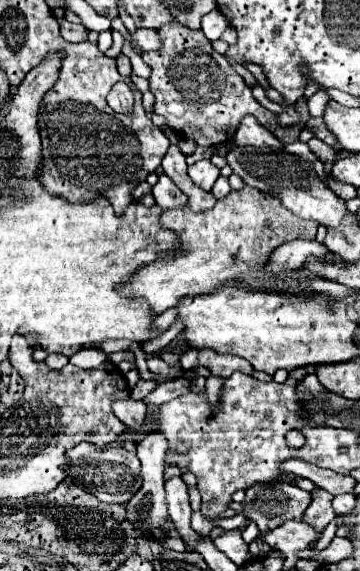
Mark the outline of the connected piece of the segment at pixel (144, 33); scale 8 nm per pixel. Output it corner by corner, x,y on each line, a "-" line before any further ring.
137,28
135,34
129,34
129,40
133,40
135,46
139,46
143,52
148,52
159,48
159,38
155,30
147,28

